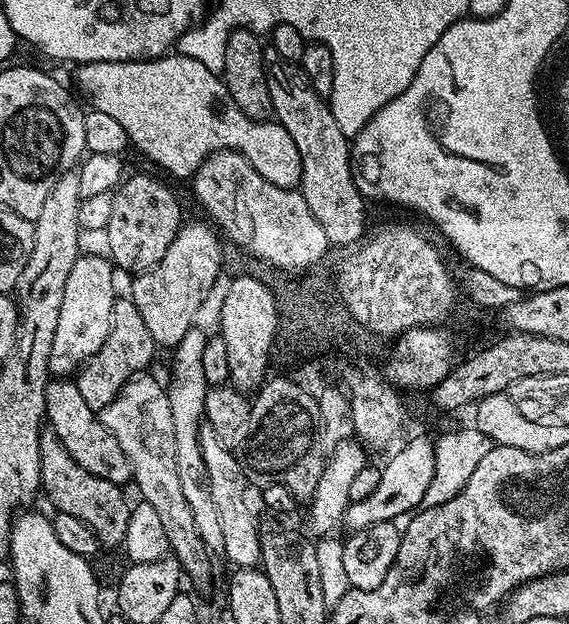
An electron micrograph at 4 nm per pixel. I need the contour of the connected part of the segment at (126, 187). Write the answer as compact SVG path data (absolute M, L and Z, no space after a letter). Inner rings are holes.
M137 174L134 178L126 177L116 190L112 191L113 203L111 204L111 220L107 220L107 228L103 231L103 239L109 245L107 251L114 267L118 271L130 270L130 275L136 276L145 273L146 270L155 268L167 248L171 248L171 240L175 240L177 231L183 225L181 218L181 206L177 198L157 178L148 178L145 174Z

